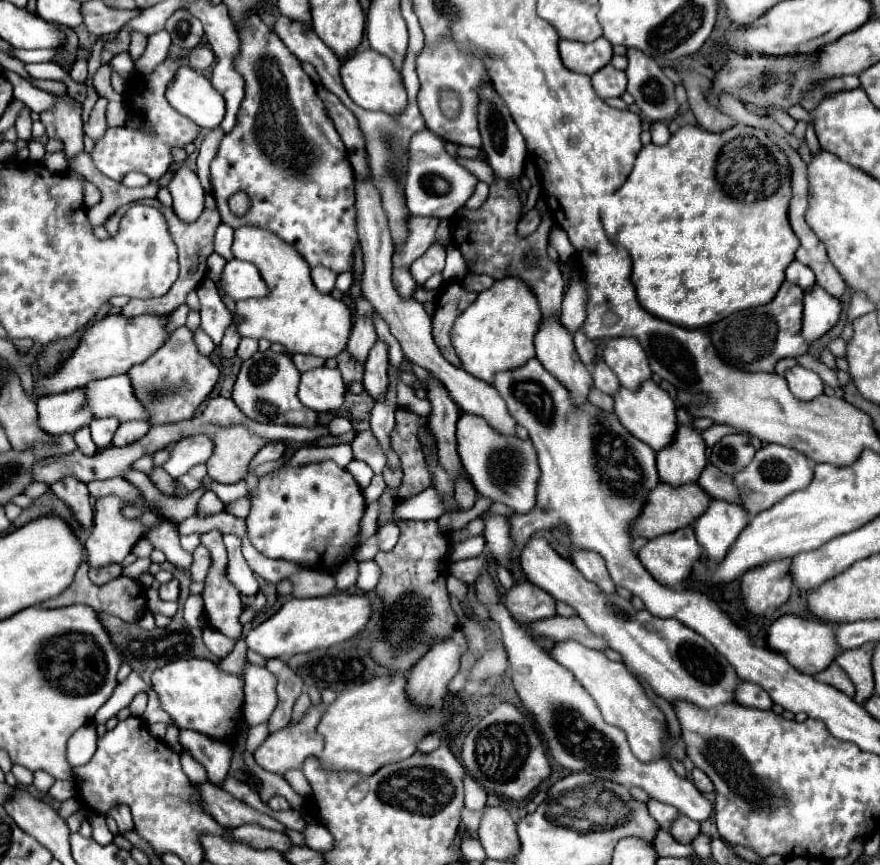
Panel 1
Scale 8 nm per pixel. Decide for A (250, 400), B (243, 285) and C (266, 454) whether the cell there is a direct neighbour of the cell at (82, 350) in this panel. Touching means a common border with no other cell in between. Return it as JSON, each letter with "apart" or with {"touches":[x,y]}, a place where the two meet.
{"A":"apart","B":"apart","C":"apart"}

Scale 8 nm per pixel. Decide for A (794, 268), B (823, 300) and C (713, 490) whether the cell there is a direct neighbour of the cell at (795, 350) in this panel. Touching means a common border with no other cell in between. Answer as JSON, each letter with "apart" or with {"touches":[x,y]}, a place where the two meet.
{"A":{"touches":[795,284]},"B":{"touches":[801,320]},"C":"apart"}

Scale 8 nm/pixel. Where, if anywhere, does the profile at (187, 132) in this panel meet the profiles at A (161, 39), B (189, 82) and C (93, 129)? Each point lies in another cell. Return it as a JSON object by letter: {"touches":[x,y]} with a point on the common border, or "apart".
{"A":{"touches":[153,69]},"B":{"touches":[172,105]},"C":{"touches":[103,135]}}

